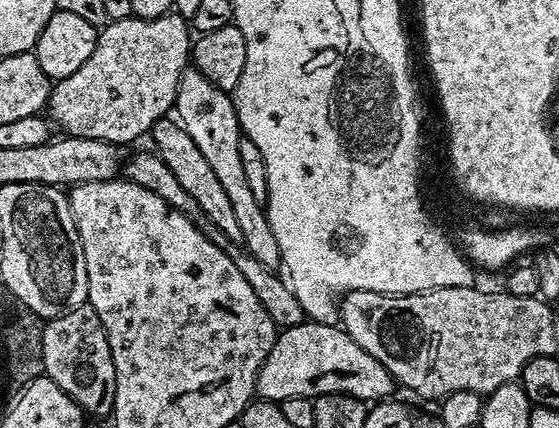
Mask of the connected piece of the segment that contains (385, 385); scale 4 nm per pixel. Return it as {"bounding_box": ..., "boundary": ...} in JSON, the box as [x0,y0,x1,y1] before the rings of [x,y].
{"bounding_box":[255,322,395,402],"boundary":[[[306,322],[278,331],[271,354],[267,354],[257,375],[255,392],[260,399],[274,402],[300,396],[316,398],[332,392],[366,402],[380,402],[394,395],[393,388],[395,381],[383,362],[375,362],[375,358],[355,343],[344,328],[332,323]]]}

